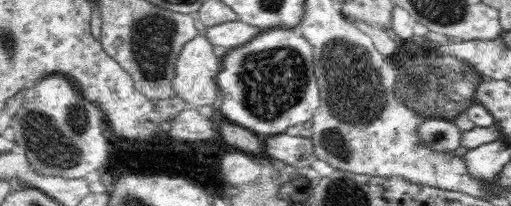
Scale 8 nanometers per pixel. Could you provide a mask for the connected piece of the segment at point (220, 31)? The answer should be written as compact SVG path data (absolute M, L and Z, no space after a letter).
M235 21L219 24L215 28L205 29L206 37L214 46L234 49L253 40L261 31L259 27L250 26L245 22Z

